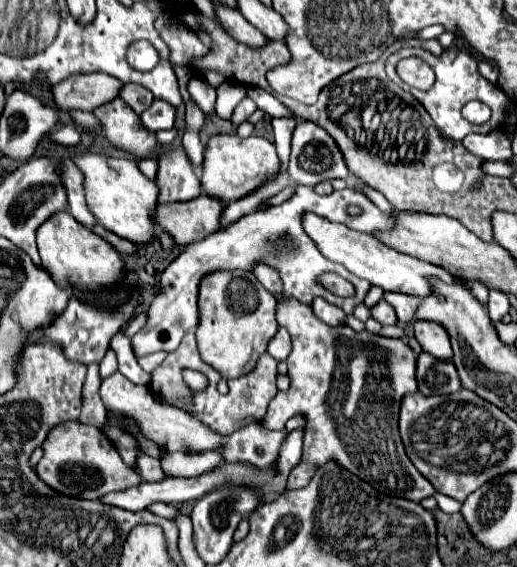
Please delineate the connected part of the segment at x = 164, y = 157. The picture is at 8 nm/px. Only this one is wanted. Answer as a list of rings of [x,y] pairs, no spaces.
[[[182,146],[166,148],[160,154],[160,168],[156,184],[160,188],[160,204],[186,202],[200,194],[200,180],[196,168],[188,160]]]

